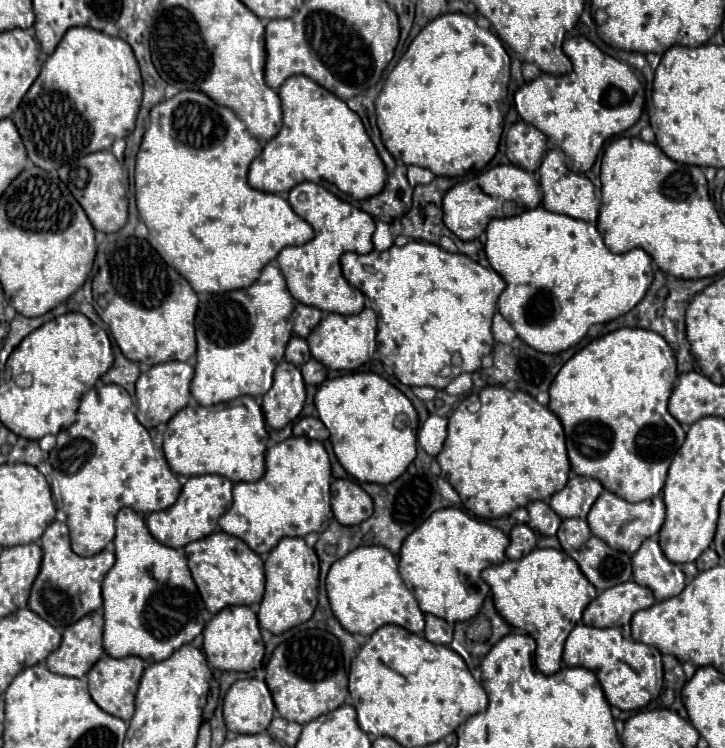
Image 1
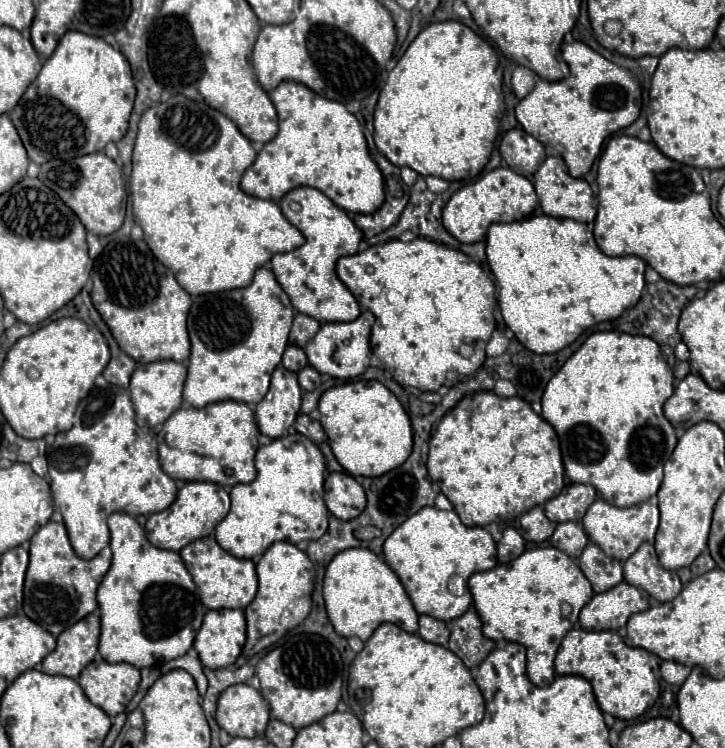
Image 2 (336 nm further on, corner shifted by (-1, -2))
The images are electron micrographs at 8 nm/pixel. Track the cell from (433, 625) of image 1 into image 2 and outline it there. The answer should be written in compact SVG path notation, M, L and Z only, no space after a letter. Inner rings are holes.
M422 614L422 616L420 616L418 634L420 634L424 640L432 642L432 644L448 646L448 636L450 636L450 632L448 632L448 628L446 628L446 624L444 624L442 620L436 620L436 618L432 618L432 616L424 616L424 614Z

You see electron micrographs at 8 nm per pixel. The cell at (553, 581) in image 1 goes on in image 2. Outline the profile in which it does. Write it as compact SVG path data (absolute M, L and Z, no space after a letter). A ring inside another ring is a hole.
M554 546L530 548L508 564L498 564L492 570L472 574L468 578L468 588L474 598L474 608L482 620L482 634L490 640L524 644L528 678L536 686L552 684L556 676L556 650L564 634L572 630L580 608L592 598L592 586L578 564ZM562 602L568 604L561 606L560 614ZM571 612L572 616L568 618Z

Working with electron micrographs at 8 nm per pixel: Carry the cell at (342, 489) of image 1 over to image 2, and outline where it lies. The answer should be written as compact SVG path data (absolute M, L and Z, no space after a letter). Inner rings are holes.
M330 472L324 482L326 506L340 520L356 518L364 506L364 488L346 472Z

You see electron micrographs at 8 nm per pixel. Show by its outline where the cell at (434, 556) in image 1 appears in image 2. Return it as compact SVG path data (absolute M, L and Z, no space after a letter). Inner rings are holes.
M426 506L402 522L386 538L382 552L386 564L406 588L416 612L444 622L458 618L472 604L464 578L470 578L474 572L492 570L498 564L496 542L486 528L464 526L454 510L438 510L434 506Z

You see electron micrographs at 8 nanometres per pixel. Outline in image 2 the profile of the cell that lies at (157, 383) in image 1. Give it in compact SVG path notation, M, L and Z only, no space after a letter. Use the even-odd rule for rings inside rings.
M158 360L150 364L138 364L130 378L130 400L136 412L136 424L140 428L154 428L162 424L172 412L182 406L182 386L186 380L186 366L174 360Z

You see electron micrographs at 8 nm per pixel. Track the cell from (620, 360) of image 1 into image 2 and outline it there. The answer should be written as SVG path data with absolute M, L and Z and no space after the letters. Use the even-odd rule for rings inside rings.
M594 332L586 338L586 342L564 362L564 366L552 376L552 380L548 382L544 396L542 396L542 416L546 422L550 422L560 438L560 448L562 448L562 460L564 460L564 470L566 476L570 478L570 482L578 482L578 484L590 484L596 488L596 492L612 506L624 508L624 506L634 506L640 502L646 502L650 496L654 496L660 488L662 482L662 466L664 462L670 458L672 450L676 448L676 432L674 426L666 420L662 406L664 402L672 396L674 392L674 374L664 358L664 354L660 352L660 346L648 338L648 336L632 336L626 332Z

